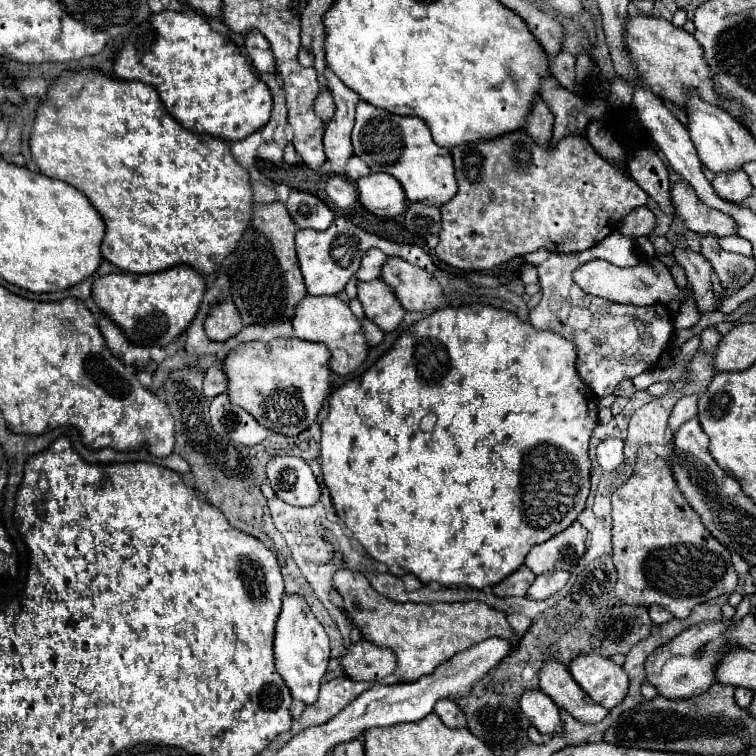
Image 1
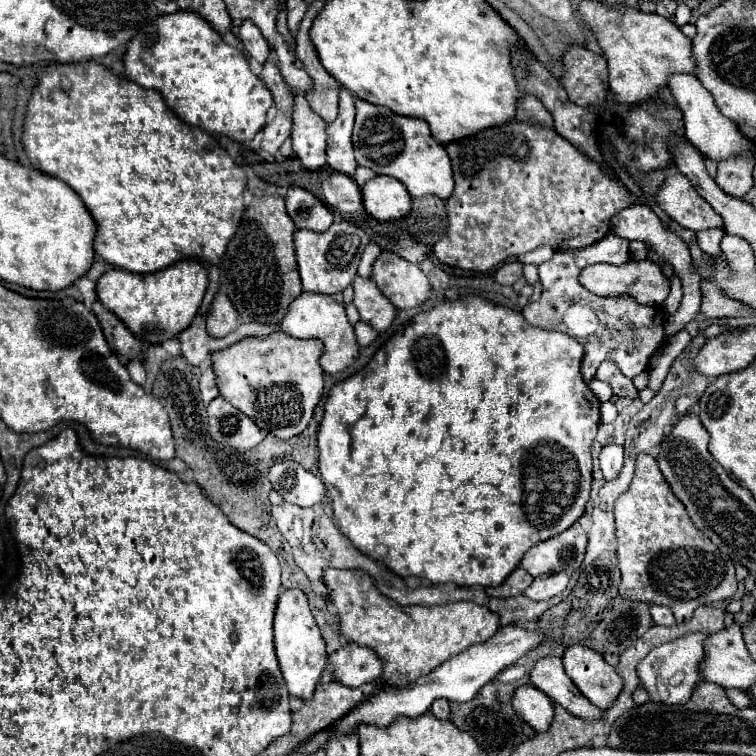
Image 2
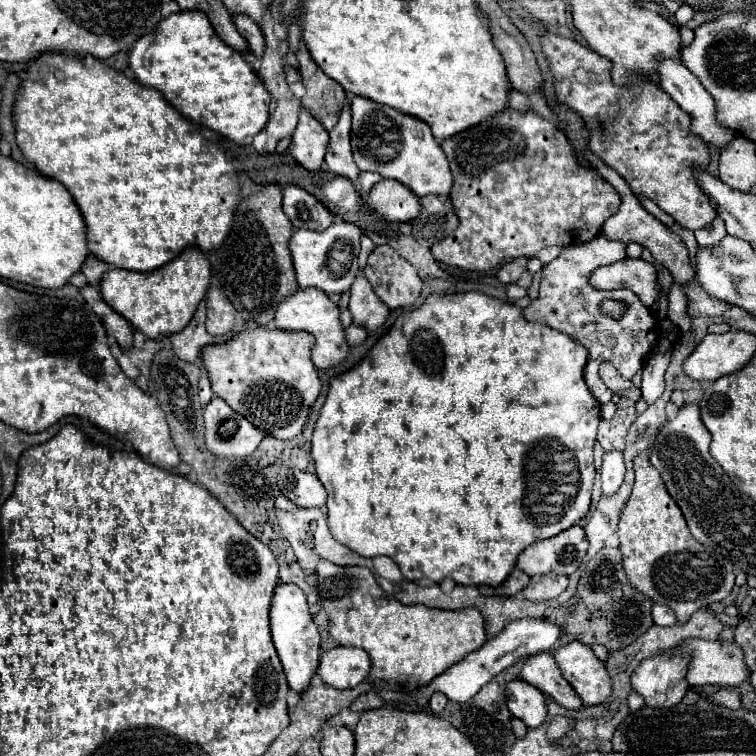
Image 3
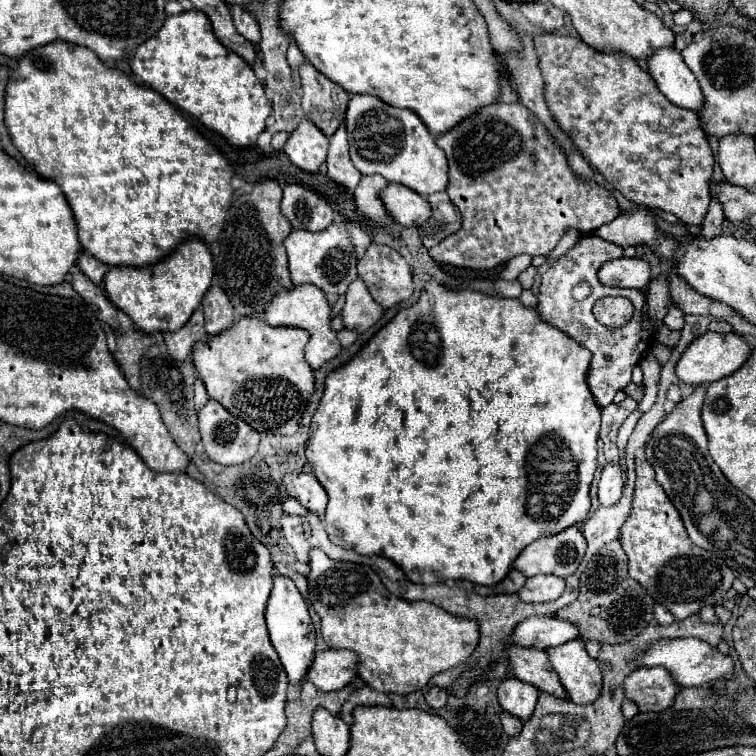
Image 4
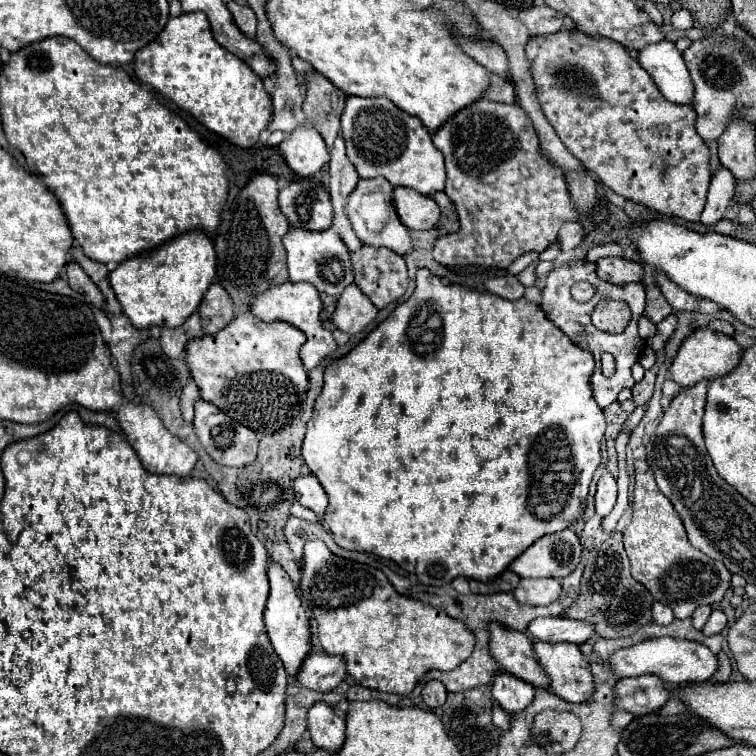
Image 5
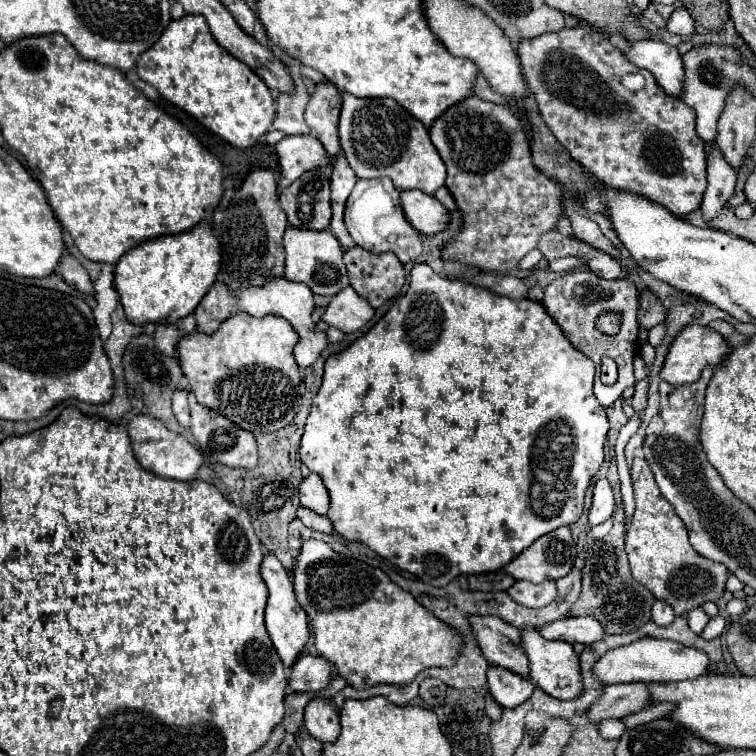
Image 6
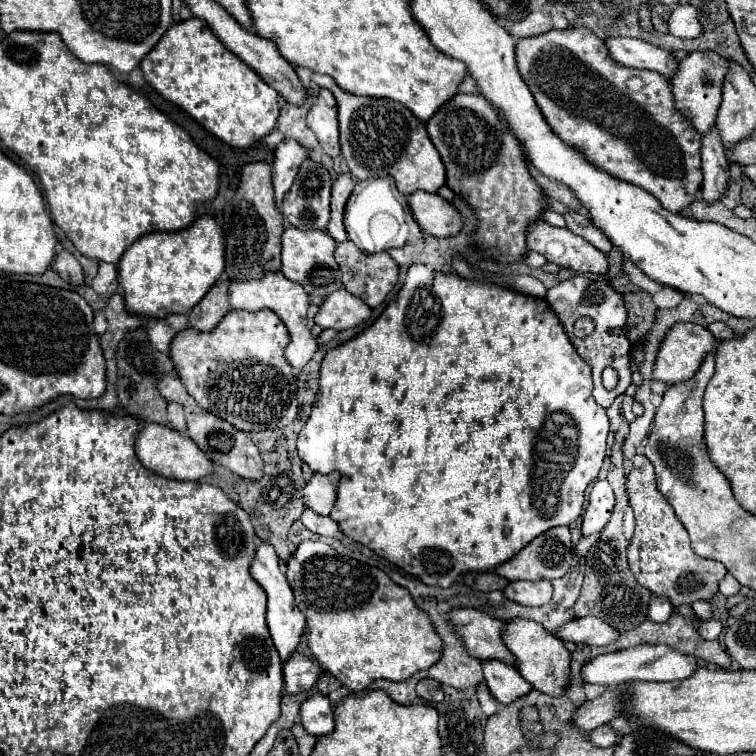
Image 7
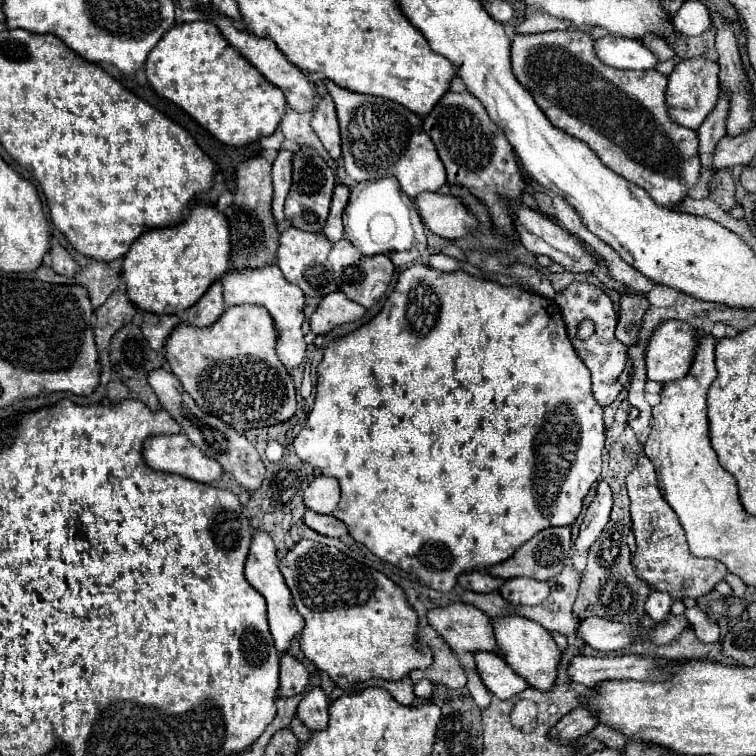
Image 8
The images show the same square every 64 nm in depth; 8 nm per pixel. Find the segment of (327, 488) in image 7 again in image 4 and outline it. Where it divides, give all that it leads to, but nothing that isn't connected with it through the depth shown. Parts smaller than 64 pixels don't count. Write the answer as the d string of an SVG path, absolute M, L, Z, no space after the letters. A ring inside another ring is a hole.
M288 472L288 474L284 474L282 484L284 484L288 496L296 498L304 508L324 514L326 504L328 504L328 496L314 474Z

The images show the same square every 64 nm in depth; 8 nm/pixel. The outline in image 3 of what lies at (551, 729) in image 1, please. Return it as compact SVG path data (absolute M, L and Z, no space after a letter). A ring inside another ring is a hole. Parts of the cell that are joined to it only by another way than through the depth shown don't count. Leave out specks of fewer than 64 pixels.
M514 680L508 684L506 702L510 712L520 718L528 728L538 728L546 722L546 696L524 680Z

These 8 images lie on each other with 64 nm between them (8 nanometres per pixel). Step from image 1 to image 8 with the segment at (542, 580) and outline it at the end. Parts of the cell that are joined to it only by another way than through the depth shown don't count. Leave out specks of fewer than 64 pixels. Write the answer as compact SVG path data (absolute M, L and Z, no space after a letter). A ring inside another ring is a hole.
M512 578L504 582L504 586L500 588L500 594L512 604L538 606L548 598L550 586L548 582L540 582L532 578Z

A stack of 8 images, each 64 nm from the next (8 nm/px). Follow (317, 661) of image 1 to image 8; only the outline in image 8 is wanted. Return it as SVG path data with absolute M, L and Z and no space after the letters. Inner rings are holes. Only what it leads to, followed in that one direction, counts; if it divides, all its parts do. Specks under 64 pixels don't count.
M254 532L244 572L246 572L246 580L266 598L268 624L270 624L270 632L272 632L272 638L274 638L274 646L276 646L278 652L284 654L290 648L292 638L304 628L304 618L298 614L298 610L294 606L294 598L292 598L292 594L290 594L282 574L280 574L280 568L278 568L278 556L276 556L274 542L266 532Z

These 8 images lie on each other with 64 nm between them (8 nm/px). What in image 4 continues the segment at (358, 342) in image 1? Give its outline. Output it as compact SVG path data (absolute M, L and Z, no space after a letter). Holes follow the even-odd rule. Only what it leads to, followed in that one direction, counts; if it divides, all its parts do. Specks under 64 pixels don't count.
M302 284L302 286L294 286L292 290L278 292L274 296L274 300L268 304L262 318L270 326L290 326L290 328L308 330L310 342L308 342L308 348L306 348L306 360L314 370L322 368L324 362L336 358L342 352L342 344L336 338L336 330L332 330L332 308L326 300L326 294L320 292L320 288L316 288L316 286Z

